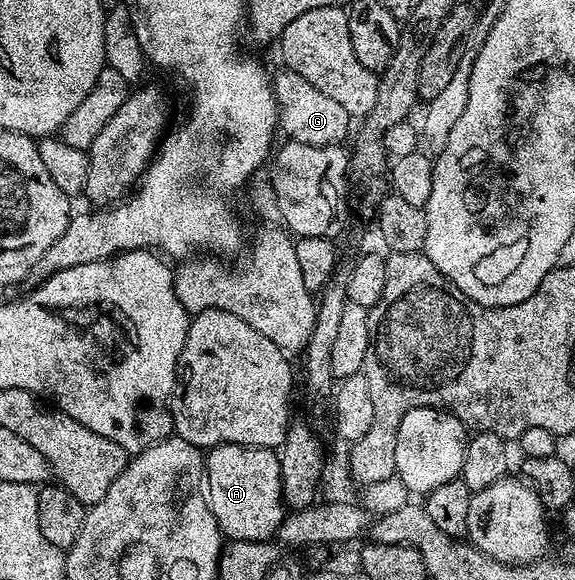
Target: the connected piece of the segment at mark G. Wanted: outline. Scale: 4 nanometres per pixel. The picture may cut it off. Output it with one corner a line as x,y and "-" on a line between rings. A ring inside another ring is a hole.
280,68
272,78
272,91
276,97
279,129
283,133
285,130
291,141
311,146
335,146
345,141
343,138
347,136
350,125
346,108
341,108
335,100
330,100
326,92
318,92
318,88
298,76
298,72

